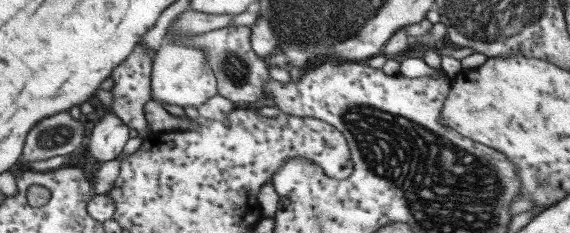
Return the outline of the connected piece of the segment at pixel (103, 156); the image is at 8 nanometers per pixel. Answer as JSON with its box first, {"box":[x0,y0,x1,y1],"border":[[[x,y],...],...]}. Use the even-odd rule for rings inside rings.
{"box":[88,110,130,161],"border":[[[111,110],[95,125],[89,138],[88,150],[91,159],[104,161],[118,160],[130,141],[129,125]]]}

